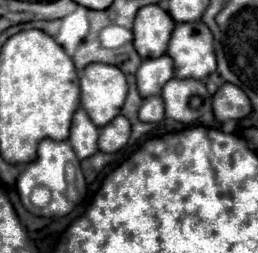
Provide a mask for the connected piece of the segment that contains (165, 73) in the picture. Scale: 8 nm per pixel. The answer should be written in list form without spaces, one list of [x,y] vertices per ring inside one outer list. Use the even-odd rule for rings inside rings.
[[[168,54],[160,56],[160,58],[150,58],[150,60],[142,60],[138,72],[136,72],[136,80],[138,80],[138,92],[142,98],[148,96],[160,96],[162,86],[174,76],[174,64],[172,58]]]

